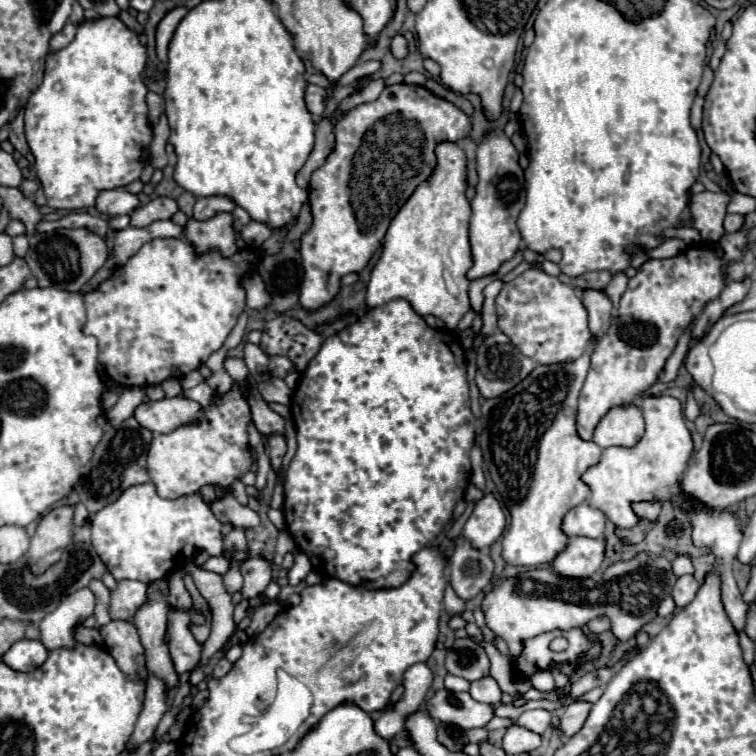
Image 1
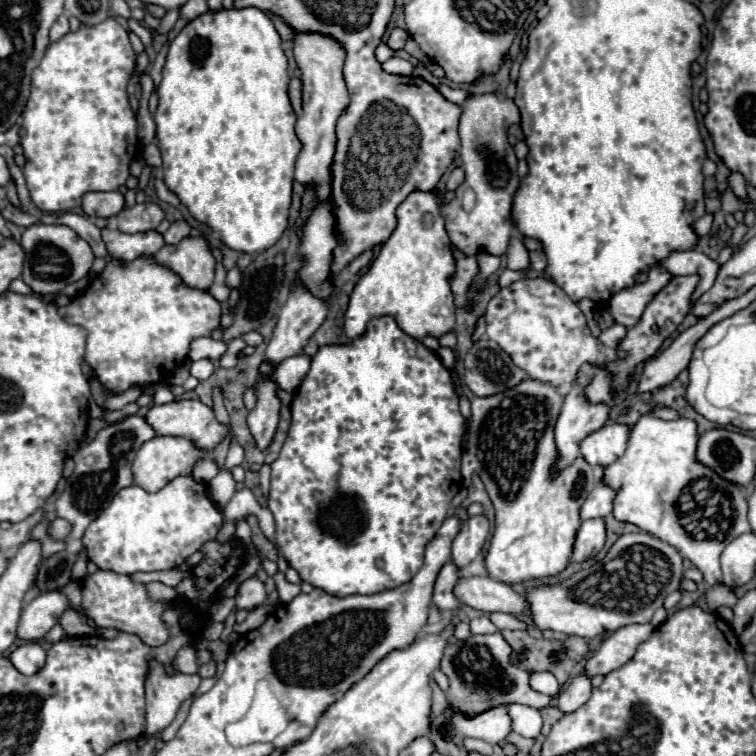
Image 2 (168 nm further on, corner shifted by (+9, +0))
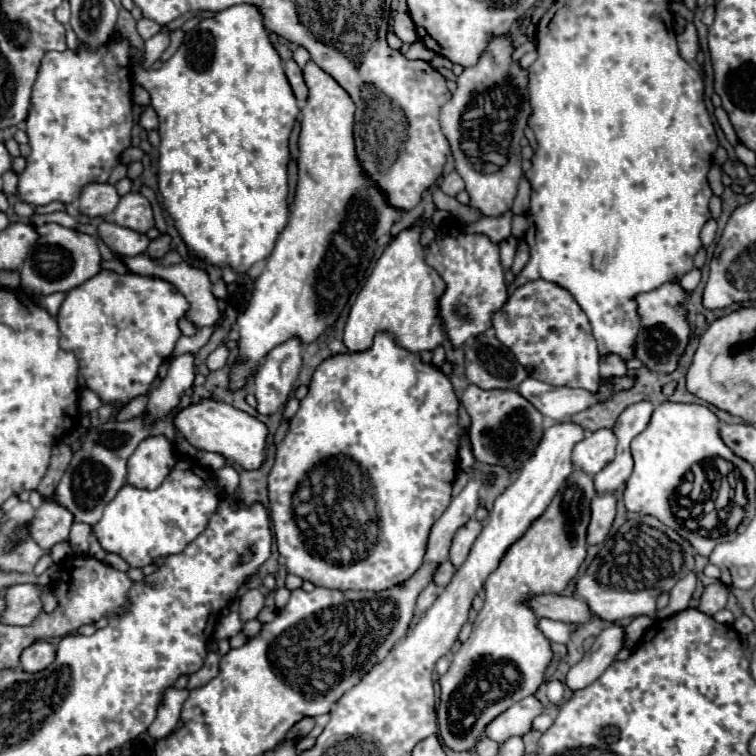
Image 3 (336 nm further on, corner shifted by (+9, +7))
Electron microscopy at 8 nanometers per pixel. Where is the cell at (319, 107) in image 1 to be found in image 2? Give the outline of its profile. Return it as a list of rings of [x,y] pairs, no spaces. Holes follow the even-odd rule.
[[[291,78],[289,98],[291,98],[291,106],[293,106],[295,114],[301,114],[301,80],[299,78]]]

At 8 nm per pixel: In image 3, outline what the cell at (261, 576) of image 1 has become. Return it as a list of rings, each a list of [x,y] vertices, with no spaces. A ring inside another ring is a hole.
[[[249,589],[241,599],[239,599],[239,617],[241,623],[247,623],[259,615],[259,611],[265,605],[265,597],[259,589]]]

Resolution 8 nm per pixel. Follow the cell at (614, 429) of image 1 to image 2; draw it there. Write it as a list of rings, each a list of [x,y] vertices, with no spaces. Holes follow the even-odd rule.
[[[605,424],[581,442],[581,456],[591,466],[607,466],[625,454],[629,442],[627,424]]]

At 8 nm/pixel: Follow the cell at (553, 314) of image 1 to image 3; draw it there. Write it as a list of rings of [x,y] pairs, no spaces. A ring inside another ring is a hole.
[[[537,279],[531,281],[523,287],[519,287],[505,307],[493,315],[493,329],[497,339],[509,347],[517,361],[529,371],[531,377],[545,381],[549,385],[563,385],[563,387],[579,387],[591,393],[599,391],[599,351],[597,351],[597,341],[591,333],[591,325],[583,309],[577,305],[577,301],[571,297],[569,291],[563,287]]]

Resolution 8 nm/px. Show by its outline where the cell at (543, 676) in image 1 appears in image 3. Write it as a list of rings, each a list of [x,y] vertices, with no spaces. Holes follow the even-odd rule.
[[[549,681],[547,683],[547,697],[549,697],[549,701],[553,703],[553,705],[557,705],[557,703],[561,703],[561,699],[563,699],[563,683],[561,681]]]

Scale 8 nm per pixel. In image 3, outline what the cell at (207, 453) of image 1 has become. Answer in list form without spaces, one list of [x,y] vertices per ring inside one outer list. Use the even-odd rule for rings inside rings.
[[[163,435],[147,437],[127,461],[127,483],[139,489],[155,489],[175,465],[175,445]]]

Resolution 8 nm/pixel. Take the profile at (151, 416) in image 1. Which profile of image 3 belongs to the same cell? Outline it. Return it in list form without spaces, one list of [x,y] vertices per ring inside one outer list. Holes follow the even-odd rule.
[[[199,401],[189,405],[187,409],[179,411],[175,417],[177,431],[197,449],[211,451],[223,455],[227,461],[233,461],[241,465],[247,471],[259,469],[265,461],[265,439],[269,435],[269,429],[265,423],[261,423],[257,417],[239,411],[227,403],[217,401]]]

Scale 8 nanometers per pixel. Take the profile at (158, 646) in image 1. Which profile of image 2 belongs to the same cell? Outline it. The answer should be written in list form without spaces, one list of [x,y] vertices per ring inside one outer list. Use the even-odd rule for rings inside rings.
[[[157,658],[149,660],[149,674],[145,680],[145,694],[147,694],[147,732],[157,736],[165,726],[169,726],[181,704],[189,700],[201,684],[197,674],[187,676],[181,672],[169,674],[165,664]]]

